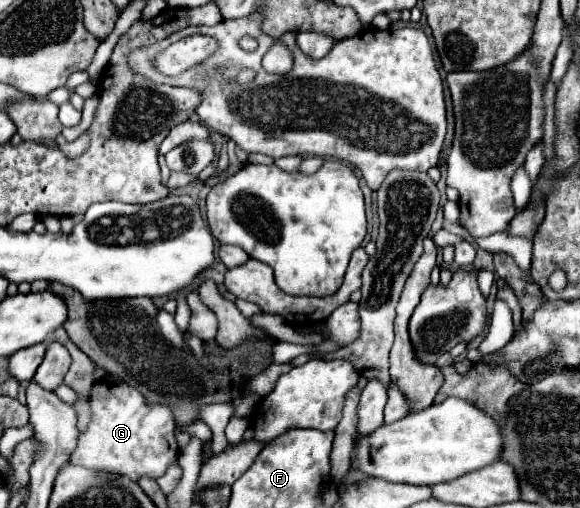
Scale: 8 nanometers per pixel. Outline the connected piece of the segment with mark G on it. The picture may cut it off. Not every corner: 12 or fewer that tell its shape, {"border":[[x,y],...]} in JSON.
{"border":[[96,381],[72,465],[158,479],[178,459],[174,413]]}

